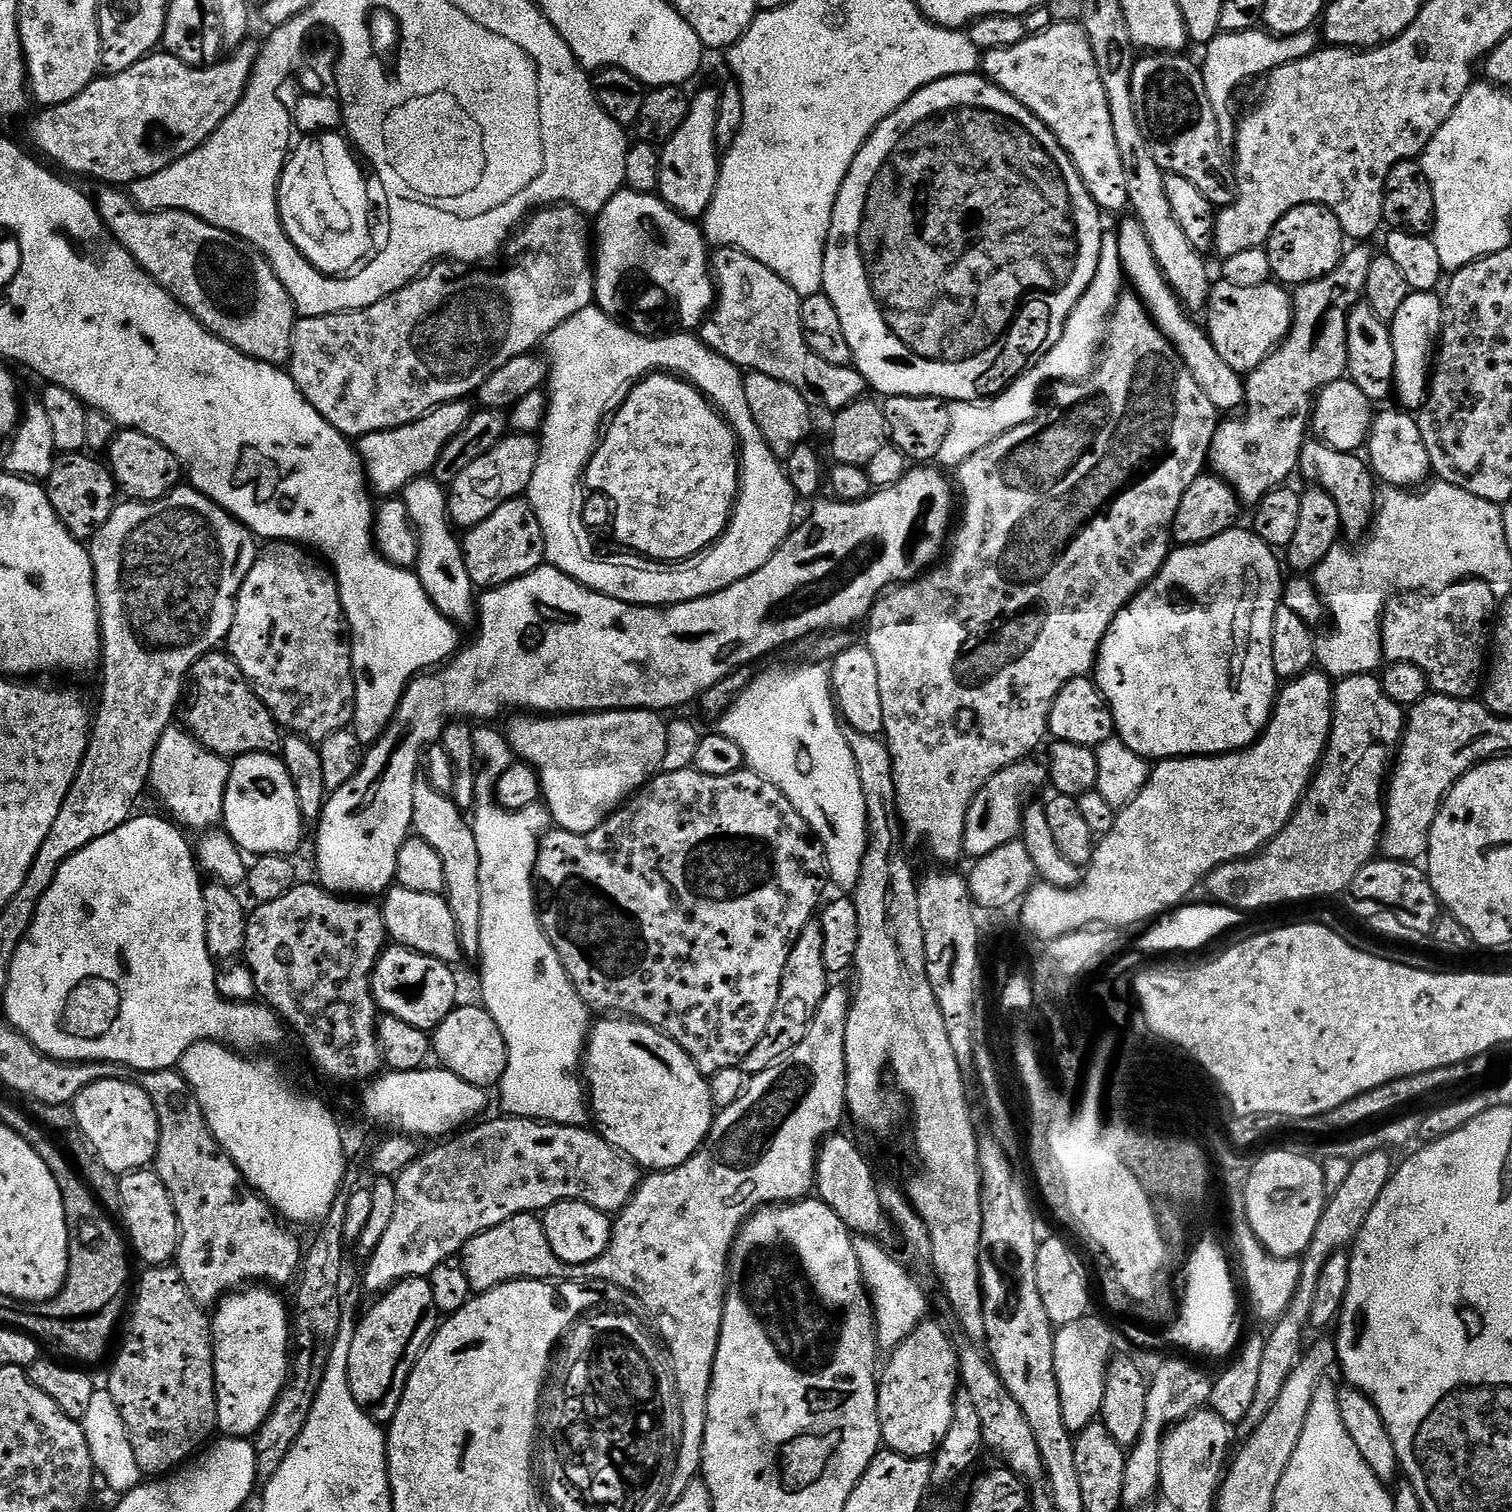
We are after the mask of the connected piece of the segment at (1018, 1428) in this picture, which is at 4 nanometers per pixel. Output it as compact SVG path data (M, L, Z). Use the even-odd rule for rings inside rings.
M972 1342L965 1343L965 1348L961 1347L958 1352L958 1363L960 1365L959 1383L962 1385L963 1391L970 1394L970 1398L974 1401L974 1406L978 1409L978 1419L982 1422L982 1438L984 1439L984 1448L990 1450L993 1448L998 1455L1001 1456L1003 1463L1011 1470L1015 1476L1027 1482L1029 1485L1043 1485L1046 1480L1044 1472L1044 1463L1042 1462L1042 1454L1038 1452L1038 1442L1034 1440L1034 1430L1030 1430L1030 1422L1026 1422L1026 1414L1022 1414L1022 1410L1018 1407L1018 1402L1014 1402L1014 1398L1010 1398L1010 1394L1006 1390L1006 1386L1002 1382L1002 1378L996 1372L996 1367L990 1363L989 1357L983 1351L979 1352L977 1345Z

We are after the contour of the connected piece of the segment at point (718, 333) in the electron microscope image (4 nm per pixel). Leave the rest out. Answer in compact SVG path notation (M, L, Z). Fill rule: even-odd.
M716 248L710 256L710 271L716 286L716 303L698 332L704 345L713 348L741 370L770 374L770 378L778 378L778 382L794 386L794 390L798 390L798 394L802 394L802 398L813 406L821 404L824 408L839 410L865 395L866 381L856 367L834 366L818 358L818 354L806 346L806 338L802 334L802 297L796 293L794 286L790 286L790 282L782 282L774 270L762 266L762 262L737 248Z

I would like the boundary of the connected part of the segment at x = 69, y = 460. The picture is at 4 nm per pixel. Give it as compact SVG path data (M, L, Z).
M65 452L57 455L54 470L50 470L46 481L46 491L50 498L50 506L54 506L54 514L66 526L66 530L75 540L91 542L94 534L106 526L110 514L114 514L118 503L116 479L107 463L100 464L95 455L84 452Z

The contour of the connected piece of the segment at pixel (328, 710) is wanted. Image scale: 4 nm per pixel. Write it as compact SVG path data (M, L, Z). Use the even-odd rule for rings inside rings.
M268 542L257 551L254 566L250 566L250 574L246 574L238 590L226 651L285 733L319 742L330 738L330 734L345 731L353 723L356 683L352 673L352 637L340 587L331 567L321 563L307 547Z

